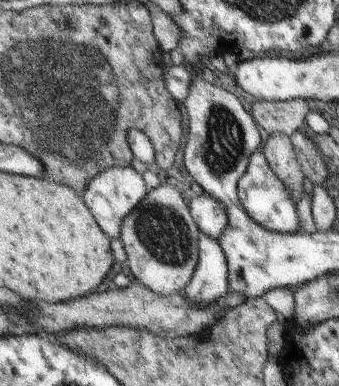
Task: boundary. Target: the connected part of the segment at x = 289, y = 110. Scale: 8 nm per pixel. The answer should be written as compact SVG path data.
M305 99L274 102L257 100L249 106L267 136L279 133L291 137L305 124L305 115L310 111Z

